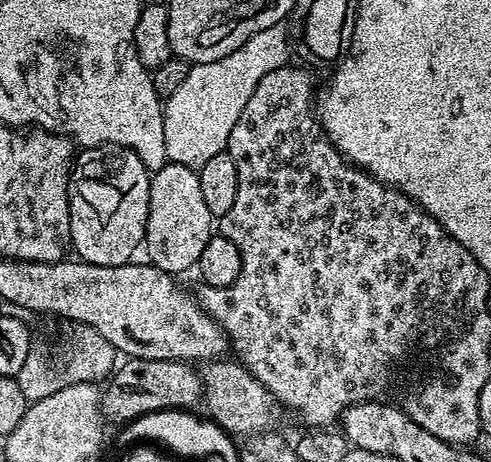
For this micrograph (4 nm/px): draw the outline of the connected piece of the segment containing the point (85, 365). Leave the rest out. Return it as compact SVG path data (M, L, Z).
M72 325L69 328L61 339L53 343L36 341L28 350L26 365L22 365L18 378L22 393L29 401L50 397L58 393L58 389L66 389L70 385L107 380L116 370L118 352L114 345L110 345L110 341L106 341L106 337L102 337L102 333L83 325Z

